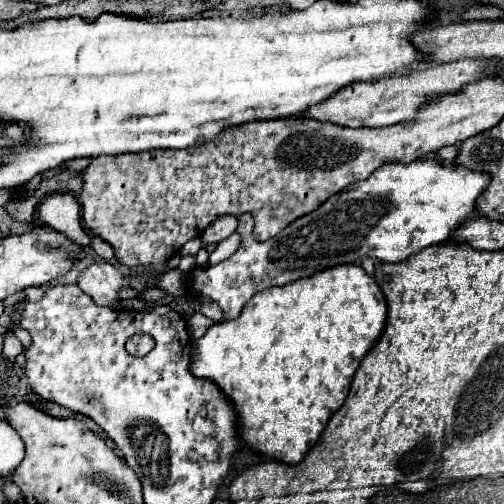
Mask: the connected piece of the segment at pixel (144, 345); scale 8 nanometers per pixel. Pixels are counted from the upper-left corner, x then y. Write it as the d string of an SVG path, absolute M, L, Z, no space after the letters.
M147 334L133 335L126 342L126 350L132 356L144 356L144 354L148 354L148 350L152 350L152 346L154 346L154 340Z

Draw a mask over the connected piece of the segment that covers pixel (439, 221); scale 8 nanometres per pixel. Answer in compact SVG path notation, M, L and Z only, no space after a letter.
M416 160L412 164L386 164L380 170L376 170L370 178L350 184L346 190L334 194L328 198L318 210L296 218L290 226L286 226L278 236L256 242L252 238L252 226L254 220L250 214L242 214L238 218L236 232L240 234L240 248L226 260L214 266L204 266L200 272L200 266L192 270L192 294L208 296L212 298L224 312L224 320L232 320L240 314L244 304L258 292L272 288L272 286L284 286L288 282L312 276L314 272L320 272L330 266L348 264L354 260L360 260L360 256L370 256L380 262L398 262L406 256L424 250L432 244L446 242L462 222L472 218L478 212L478 198L484 194L484 188L490 184L490 174L466 170L464 166L444 166L438 160Z

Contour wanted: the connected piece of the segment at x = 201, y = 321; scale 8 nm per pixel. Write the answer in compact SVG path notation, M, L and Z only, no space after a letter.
M196 312L196 314L192 314L192 316L188 318L188 330L190 330L192 338L200 338L200 336L204 336L204 332L206 332L212 324L214 324L214 322L212 322L210 318L202 316L200 312Z

